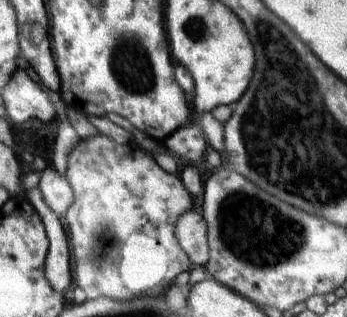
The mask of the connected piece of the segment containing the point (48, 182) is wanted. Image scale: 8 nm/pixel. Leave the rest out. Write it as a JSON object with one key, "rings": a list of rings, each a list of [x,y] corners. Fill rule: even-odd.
{"rings":[[[48,166],[42,171],[38,189],[46,206],[62,219],[73,203],[73,192],[65,175],[59,175],[53,167]]]}

